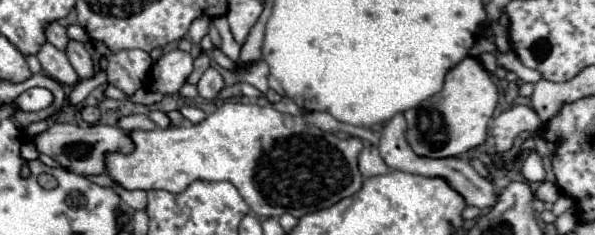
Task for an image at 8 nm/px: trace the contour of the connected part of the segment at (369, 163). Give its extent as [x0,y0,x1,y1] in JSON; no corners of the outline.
[359,145,389,177]

